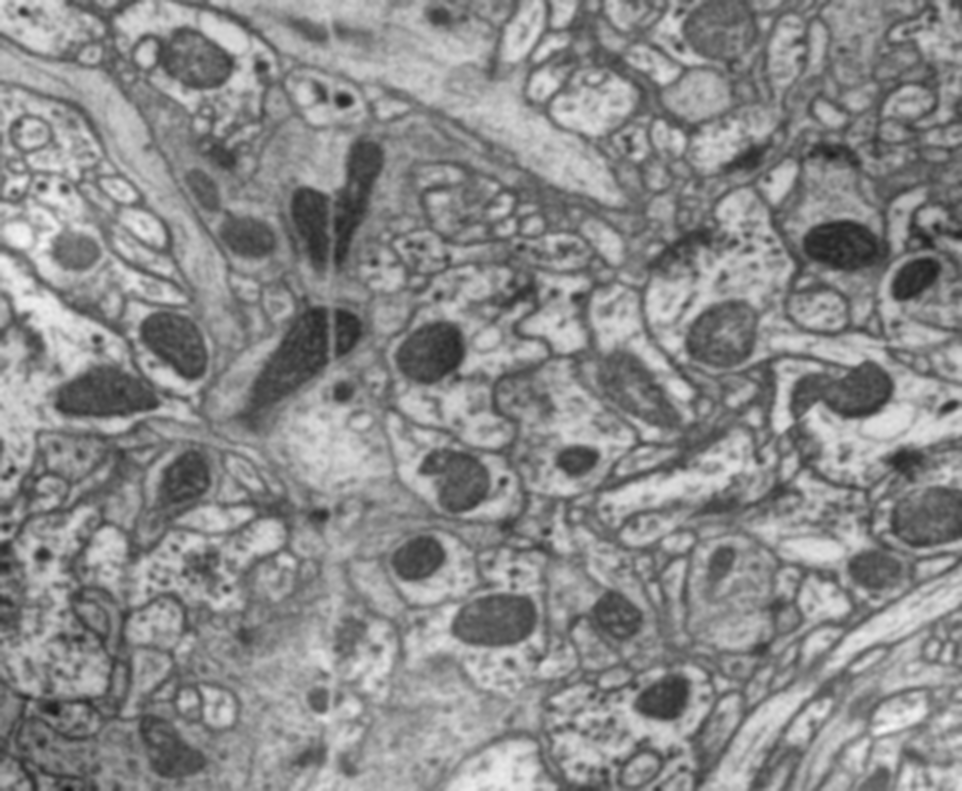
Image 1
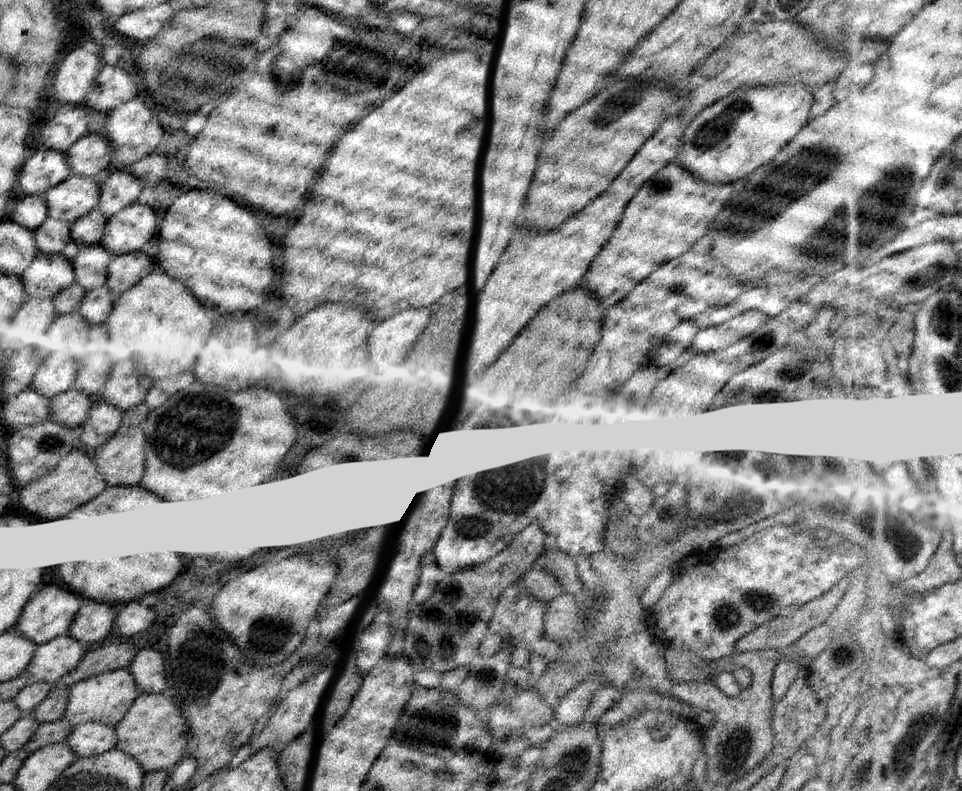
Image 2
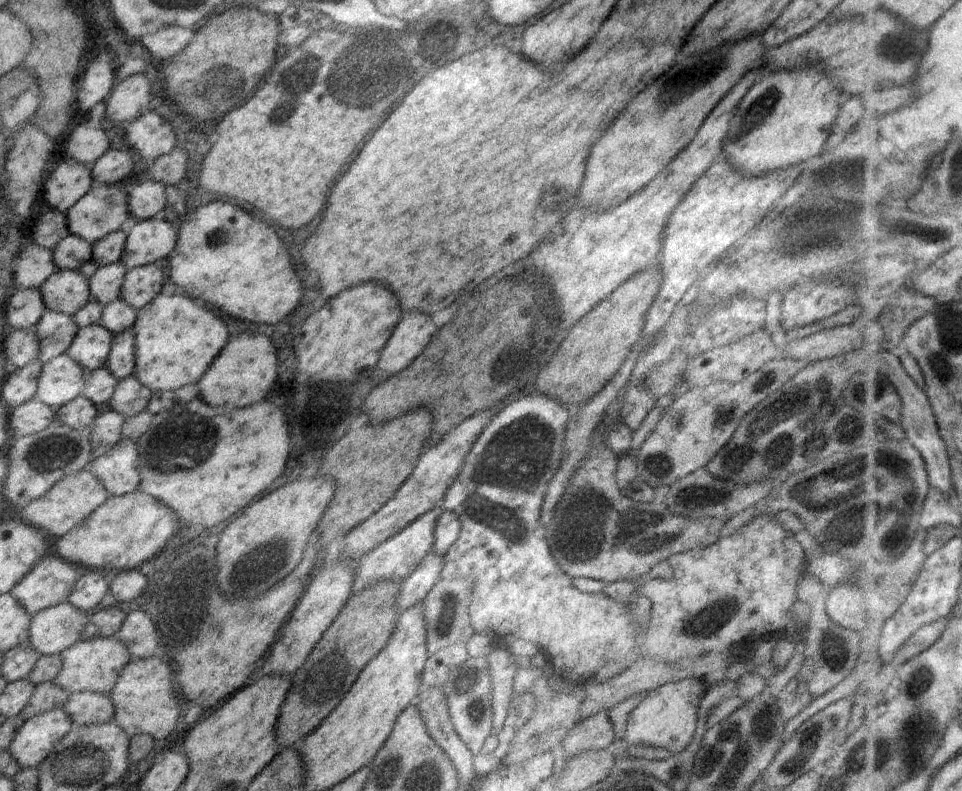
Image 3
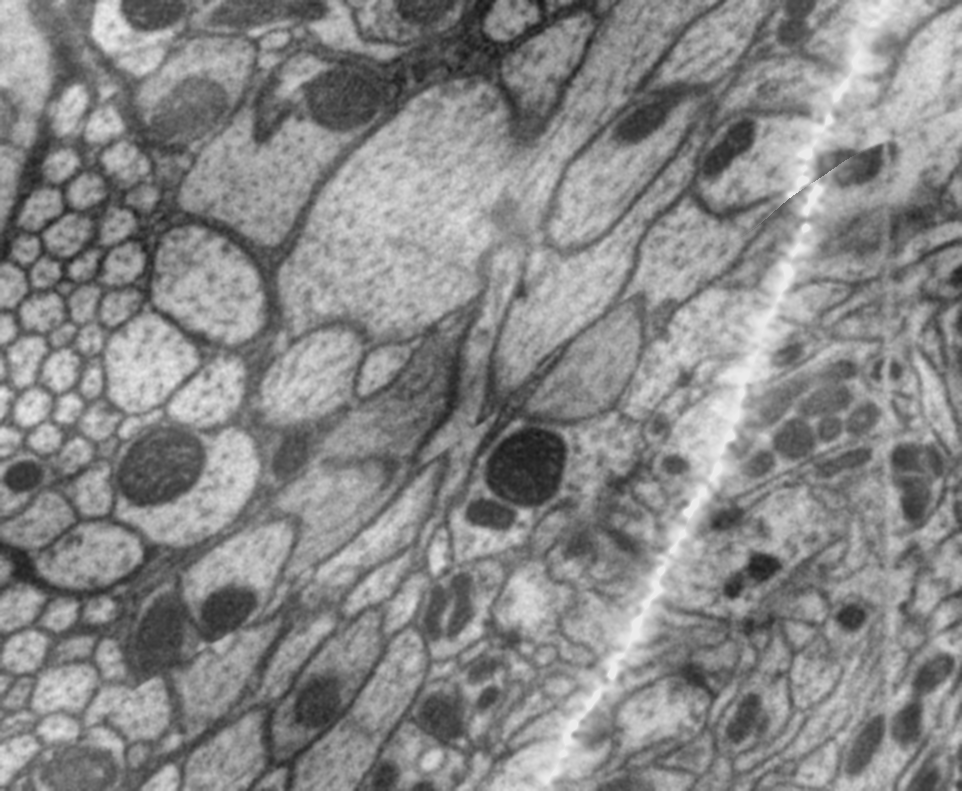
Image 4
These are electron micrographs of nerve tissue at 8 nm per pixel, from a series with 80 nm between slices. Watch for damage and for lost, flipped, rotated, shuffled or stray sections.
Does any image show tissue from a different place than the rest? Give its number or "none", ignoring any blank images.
1

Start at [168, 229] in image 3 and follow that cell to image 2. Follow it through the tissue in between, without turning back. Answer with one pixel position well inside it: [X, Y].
[130, 230]

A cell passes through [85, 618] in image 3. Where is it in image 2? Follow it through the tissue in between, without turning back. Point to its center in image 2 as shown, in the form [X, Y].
[53, 661]

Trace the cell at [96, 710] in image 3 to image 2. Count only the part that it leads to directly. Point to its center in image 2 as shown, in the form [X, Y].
[92, 739]

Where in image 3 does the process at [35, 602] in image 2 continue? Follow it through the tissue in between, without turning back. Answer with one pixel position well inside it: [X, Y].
[51, 582]

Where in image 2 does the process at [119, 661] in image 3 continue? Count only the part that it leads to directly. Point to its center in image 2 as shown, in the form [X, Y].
[106, 699]

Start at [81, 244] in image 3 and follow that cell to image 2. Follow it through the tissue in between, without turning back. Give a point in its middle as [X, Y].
[54, 236]

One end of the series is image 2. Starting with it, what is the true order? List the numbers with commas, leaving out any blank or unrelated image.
2, 4, 3

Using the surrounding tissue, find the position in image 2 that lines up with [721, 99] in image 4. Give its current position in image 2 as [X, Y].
[720, 67]

